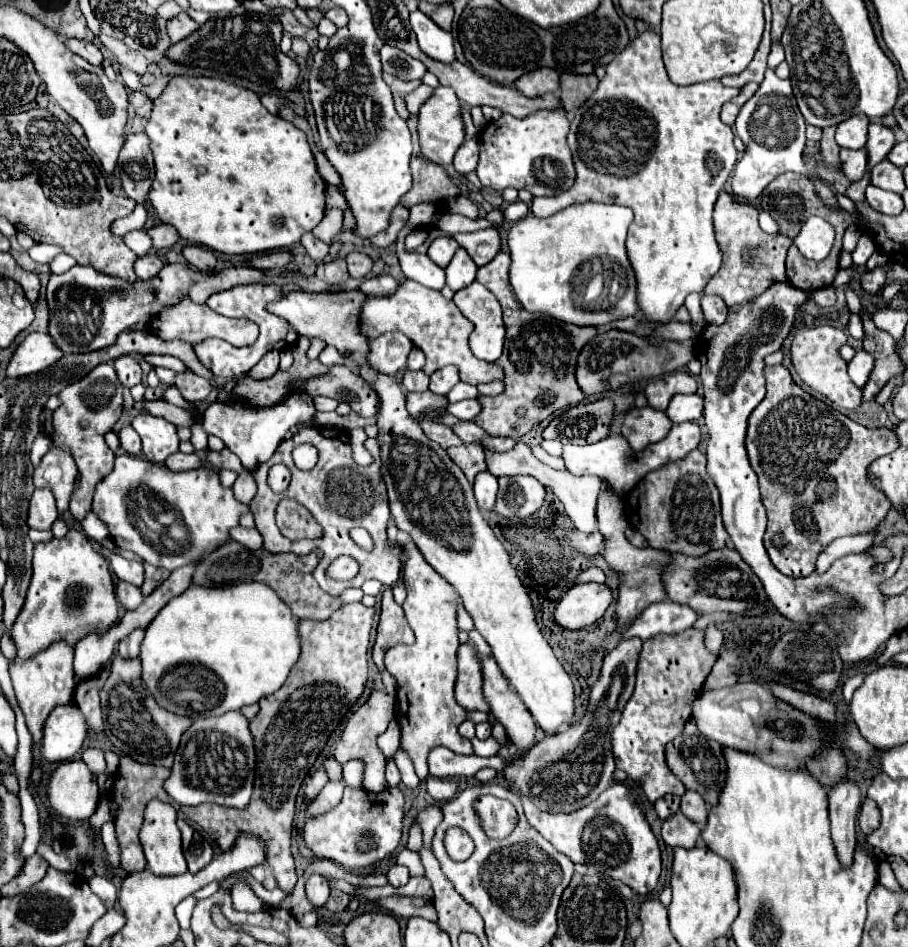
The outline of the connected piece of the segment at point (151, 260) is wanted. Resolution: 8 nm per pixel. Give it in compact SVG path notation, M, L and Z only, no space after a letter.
M149 253L149 255L145 255L145 257L135 261L135 273L137 273L139 279L155 277L157 271L161 271L161 267L163 267L161 259L157 255L153 255L153 253Z

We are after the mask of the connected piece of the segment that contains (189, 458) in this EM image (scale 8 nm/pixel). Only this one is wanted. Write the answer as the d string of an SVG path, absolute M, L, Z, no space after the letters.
M175 453L175 455L169 455L167 457L167 467L173 469L173 471L187 471L187 469L199 469L199 467L205 467L203 459L197 457L195 453L191 455L185 455L185 453Z

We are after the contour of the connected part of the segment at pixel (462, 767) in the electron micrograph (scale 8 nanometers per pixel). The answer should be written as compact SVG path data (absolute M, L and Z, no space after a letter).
M435 747L429 753L429 775L447 779L447 777L473 777L481 767L493 767L497 773L501 773L507 767L509 759L503 759L499 755L495 757L477 757L477 755L457 755L445 747Z

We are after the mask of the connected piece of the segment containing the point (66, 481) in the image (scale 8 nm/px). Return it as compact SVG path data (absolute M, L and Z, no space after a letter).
M51 449L35 469L33 483L37 489L51 489L57 501L57 511L65 513L69 507L69 497L73 493L75 477L77 467L71 453L65 449Z

